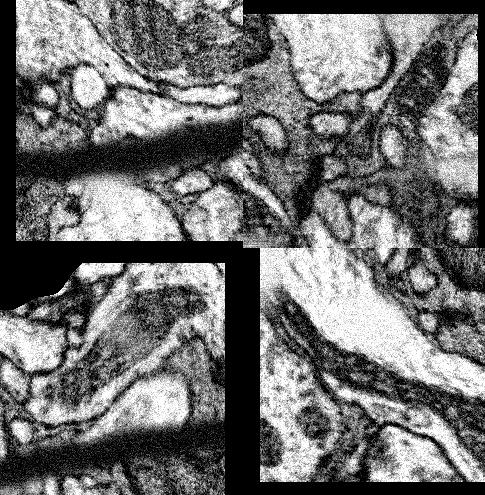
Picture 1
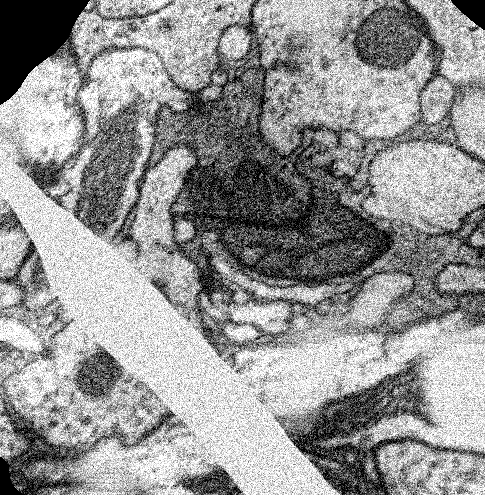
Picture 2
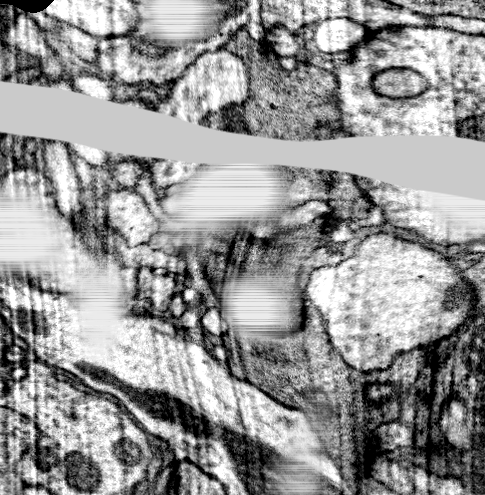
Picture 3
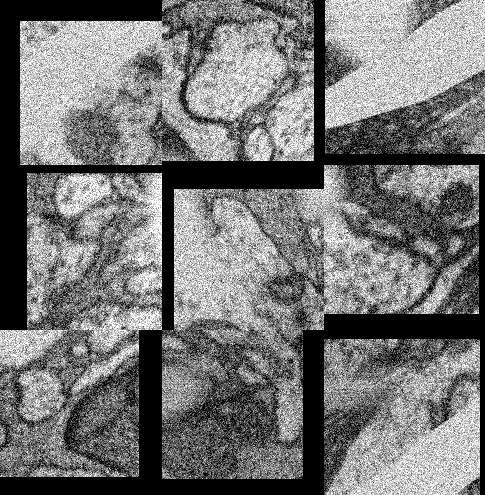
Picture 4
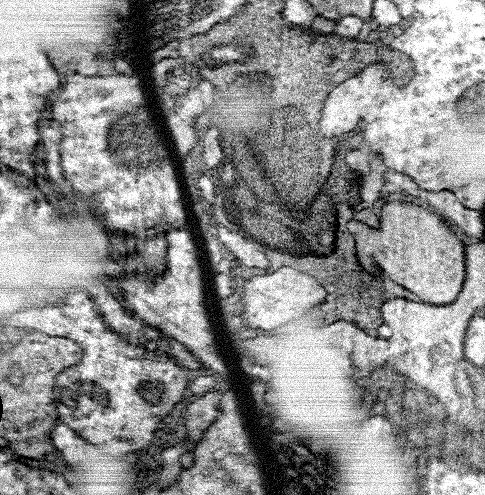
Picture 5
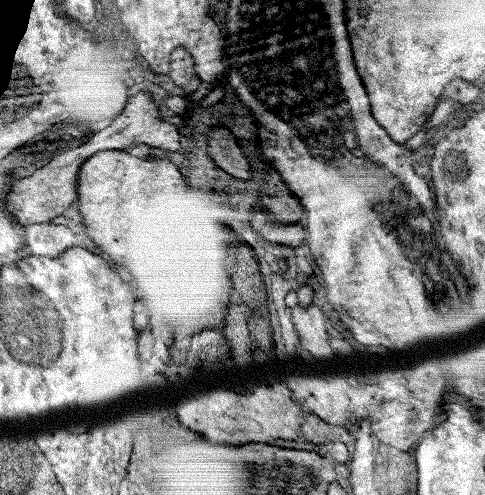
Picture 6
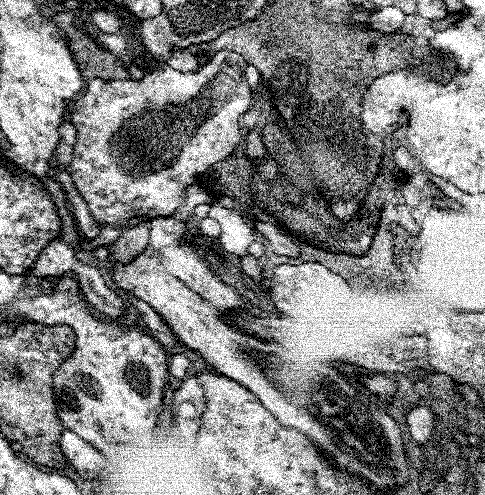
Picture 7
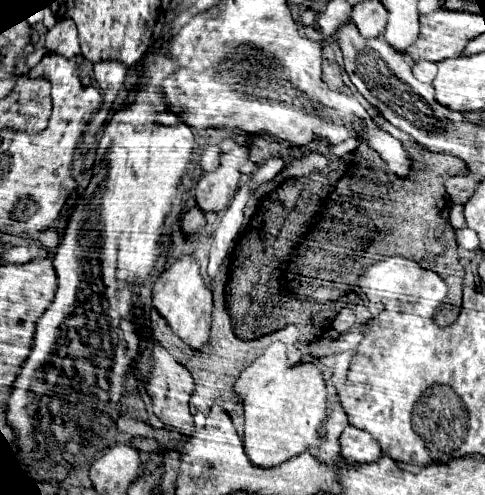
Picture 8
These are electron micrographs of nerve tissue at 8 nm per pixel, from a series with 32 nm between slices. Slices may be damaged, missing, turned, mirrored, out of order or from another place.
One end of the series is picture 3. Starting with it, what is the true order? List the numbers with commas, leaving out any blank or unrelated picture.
3, 1, 6, 2, 4, 8, 5, 7

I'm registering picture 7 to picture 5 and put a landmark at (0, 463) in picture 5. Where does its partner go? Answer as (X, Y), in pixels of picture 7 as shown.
(12, 470)

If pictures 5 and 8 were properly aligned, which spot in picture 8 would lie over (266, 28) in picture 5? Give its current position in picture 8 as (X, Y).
(429, 170)

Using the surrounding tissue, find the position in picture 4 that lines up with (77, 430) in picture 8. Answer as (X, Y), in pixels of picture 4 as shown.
(363, 132)

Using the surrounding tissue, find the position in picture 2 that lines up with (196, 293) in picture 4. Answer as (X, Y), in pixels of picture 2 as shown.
(367, 89)

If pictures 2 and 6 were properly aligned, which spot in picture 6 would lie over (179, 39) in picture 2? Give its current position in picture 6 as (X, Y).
(97, 474)

